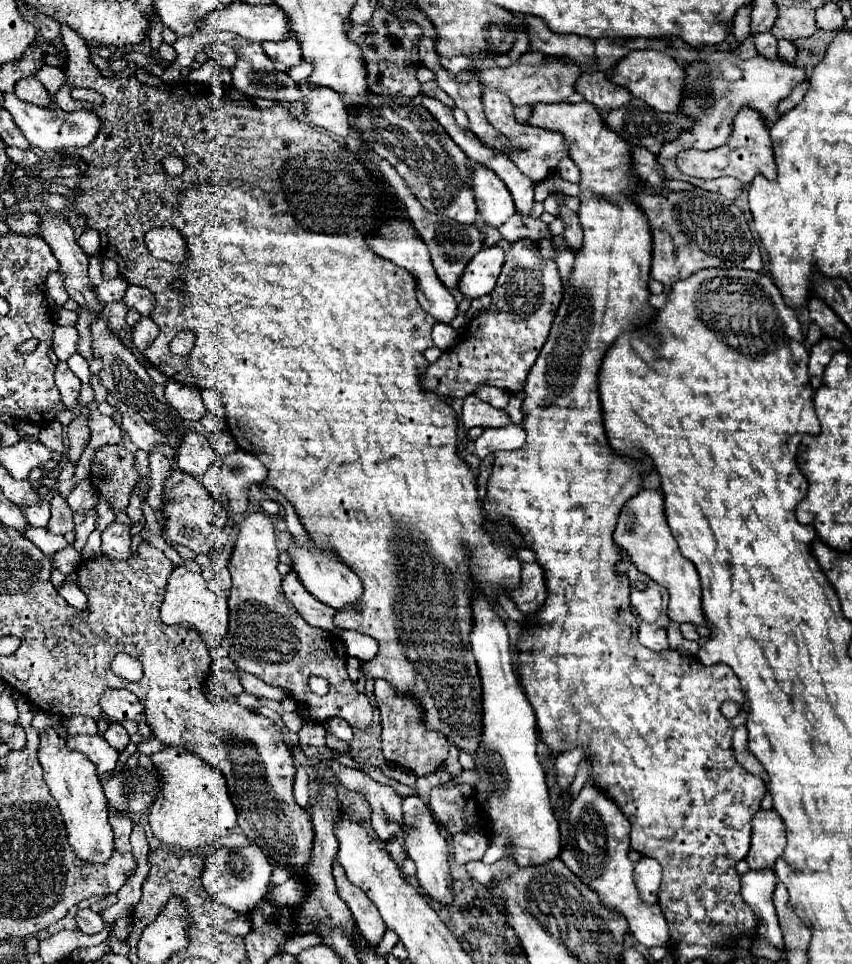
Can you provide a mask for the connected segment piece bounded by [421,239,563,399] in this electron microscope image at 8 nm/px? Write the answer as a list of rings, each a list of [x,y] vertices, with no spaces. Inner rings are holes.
[[[531,239],[511,243],[489,309],[473,317],[463,329],[459,343],[427,367],[421,375],[421,387],[443,399],[463,399],[473,395],[481,385],[493,385],[509,393],[523,391],[525,379],[547,341],[561,299],[563,285],[557,263],[541,259]]]

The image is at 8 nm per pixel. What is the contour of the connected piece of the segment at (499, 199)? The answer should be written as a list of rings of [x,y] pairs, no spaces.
[[[479,163],[473,165],[473,191],[477,209],[487,225],[499,227],[515,213],[515,203],[507,185],[497,179],[489,167]]]

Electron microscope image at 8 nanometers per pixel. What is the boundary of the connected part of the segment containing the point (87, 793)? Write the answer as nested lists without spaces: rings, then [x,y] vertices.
[[[57,723],[49,731],[41,733],[41,743],[37,749],[39,763],[45,771],[45,781],[51,789],[51,795],[57,799],[61,815],[67,825],[67,839],[75,855],[83,861],[105,863],[113,853],[113,831],[107,819],[107,797],[103,793],[101,779],[97,777],[97,767],[77,751],[67,749],[67,729],[63,723]]]

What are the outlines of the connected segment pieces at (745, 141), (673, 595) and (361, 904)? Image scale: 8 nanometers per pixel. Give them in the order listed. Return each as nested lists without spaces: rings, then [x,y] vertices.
[[[743,107],[737,117],[733,119],[733,131],[729,135],[729,141],[723,147],[717,147],[713,151],[697,151],[697,149],[685,149],[677,155],[677,167],[681,173],[701,179],[715,179],[715,177],[735,177],[741,183],[751,183],[755,175],[763,175],[767,179],[775,179],[775,157],[771,149],[769,139],[769,127],[757,113],[749,107]]]
[[[639,491],[623,505],[617,521],[617,529],[613,533],[613,541],[617,549],[623,555],[627,555],[639,571],[643,571],[647,577],[651,577],[655,583],[667,589],[669,593],[667,615],[671,621],[707,625],[701,607],[701,583],[699,583],[697,569],[677,551],[677,541],[671,535],[669,527],[665,525],[661,491]]]
[[[339,861],[333,863],[333,877],[337,883],[337,893],[341,895],[341,899],[349,905],[353,921],[357,931],[371,943],[377,947],[377,943],[383,939],[387,925],[383,923],[377,907],[367,899],[367,895],[359,889],[353,887],[353,883],[349,883],[343,867],[339,865]]]

